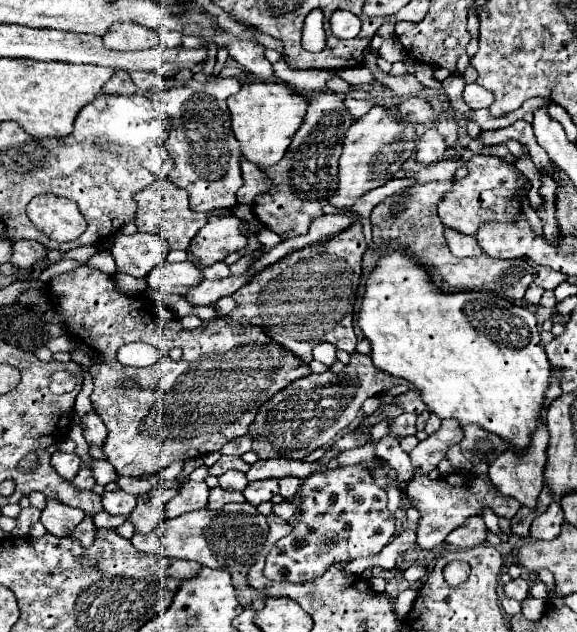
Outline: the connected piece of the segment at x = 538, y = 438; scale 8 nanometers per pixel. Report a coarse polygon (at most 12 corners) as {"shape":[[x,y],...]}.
{"shape":[[548,431],[522,457],[504,451],[488,469],[494,487],[536,507],[544,487]]}

